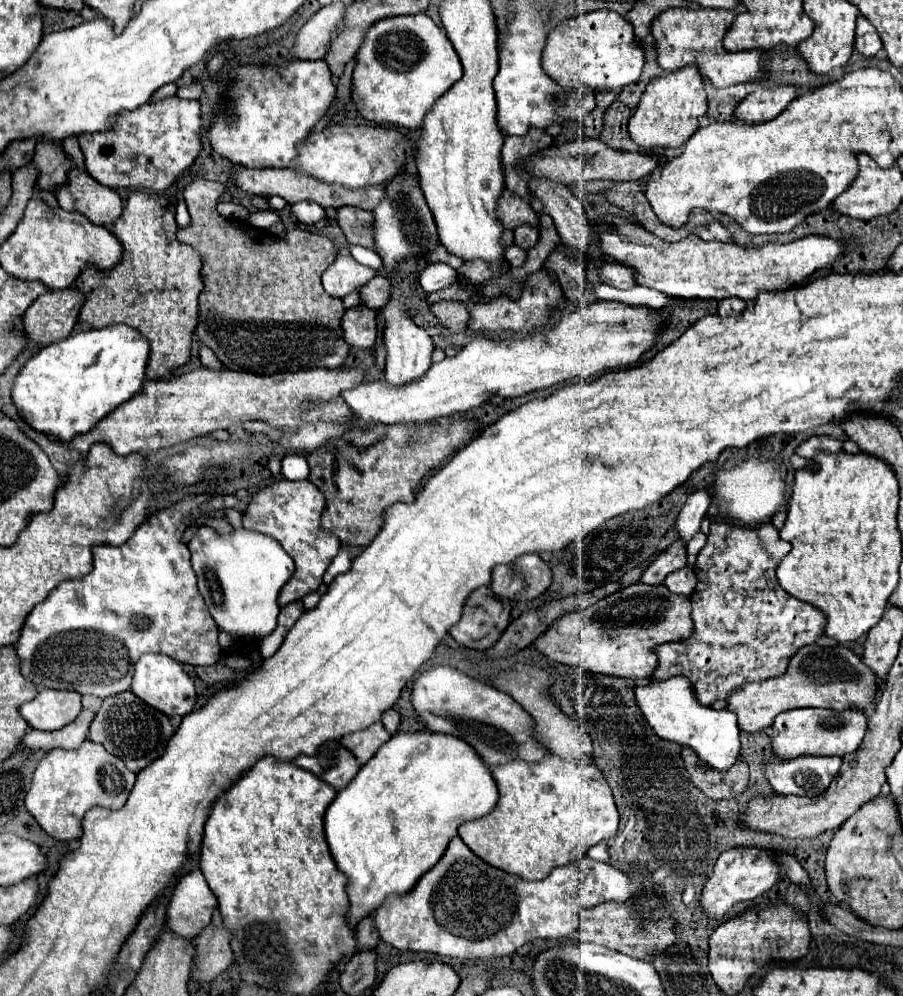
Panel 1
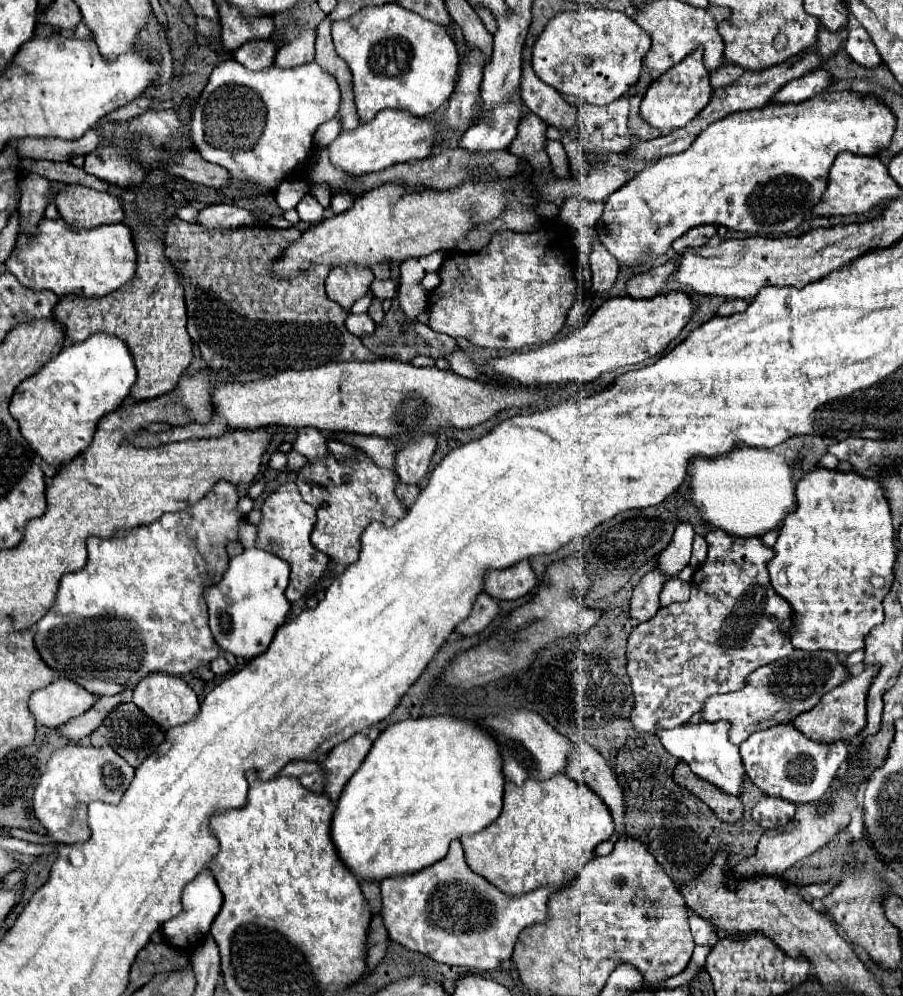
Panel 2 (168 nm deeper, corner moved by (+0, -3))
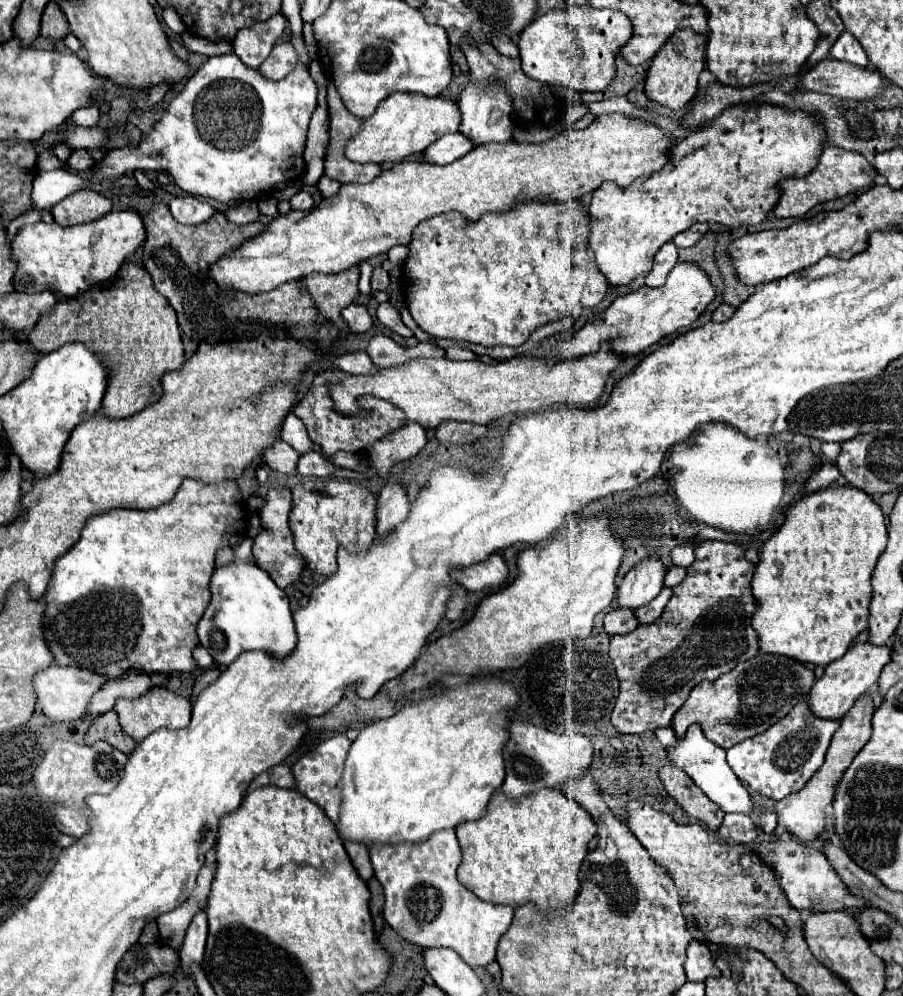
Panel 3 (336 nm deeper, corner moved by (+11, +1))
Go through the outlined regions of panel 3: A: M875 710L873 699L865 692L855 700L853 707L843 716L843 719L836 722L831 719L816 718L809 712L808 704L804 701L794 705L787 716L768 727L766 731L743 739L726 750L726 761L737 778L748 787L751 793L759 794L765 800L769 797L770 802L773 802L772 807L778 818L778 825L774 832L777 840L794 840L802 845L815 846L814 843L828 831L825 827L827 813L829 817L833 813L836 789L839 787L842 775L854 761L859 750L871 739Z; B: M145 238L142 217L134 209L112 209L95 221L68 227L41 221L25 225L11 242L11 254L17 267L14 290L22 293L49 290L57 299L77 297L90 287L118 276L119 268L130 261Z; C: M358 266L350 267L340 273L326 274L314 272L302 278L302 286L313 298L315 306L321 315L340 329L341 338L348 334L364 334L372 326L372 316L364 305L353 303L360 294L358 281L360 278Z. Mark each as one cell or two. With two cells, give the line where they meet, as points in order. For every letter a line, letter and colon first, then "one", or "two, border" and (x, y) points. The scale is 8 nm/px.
A: two, border (840, 722), (830, 738), (822, 763), (806, 783), (799, 790), (773, 802)
B: one
C: two, border (351, 301), (340, 312), (348, 333)

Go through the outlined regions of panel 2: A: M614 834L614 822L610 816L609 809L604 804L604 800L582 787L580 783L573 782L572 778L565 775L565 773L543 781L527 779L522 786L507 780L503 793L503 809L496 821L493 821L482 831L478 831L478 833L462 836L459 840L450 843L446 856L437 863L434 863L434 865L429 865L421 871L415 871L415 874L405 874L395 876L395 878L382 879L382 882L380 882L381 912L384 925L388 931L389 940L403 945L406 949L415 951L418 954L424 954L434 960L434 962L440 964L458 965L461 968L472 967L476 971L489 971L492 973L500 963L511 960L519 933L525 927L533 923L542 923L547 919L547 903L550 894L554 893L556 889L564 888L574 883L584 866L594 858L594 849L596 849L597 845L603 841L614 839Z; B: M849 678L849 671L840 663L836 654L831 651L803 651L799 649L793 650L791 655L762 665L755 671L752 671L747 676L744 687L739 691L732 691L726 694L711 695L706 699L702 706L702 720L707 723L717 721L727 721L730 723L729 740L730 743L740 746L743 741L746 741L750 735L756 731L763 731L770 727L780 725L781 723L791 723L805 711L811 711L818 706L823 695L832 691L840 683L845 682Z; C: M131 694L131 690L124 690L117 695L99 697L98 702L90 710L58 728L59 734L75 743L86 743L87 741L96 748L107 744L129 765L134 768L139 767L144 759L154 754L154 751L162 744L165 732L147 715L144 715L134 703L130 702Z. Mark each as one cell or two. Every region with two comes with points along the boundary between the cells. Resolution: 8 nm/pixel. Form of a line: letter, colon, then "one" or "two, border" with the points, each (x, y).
A: two, border (459, 839), (467, 865), (505, 894), (520, 895), (547, 885), (555, 889)
B: one
C: two, border (129, 701), (115, 707), (88, 736), (87, 741)

